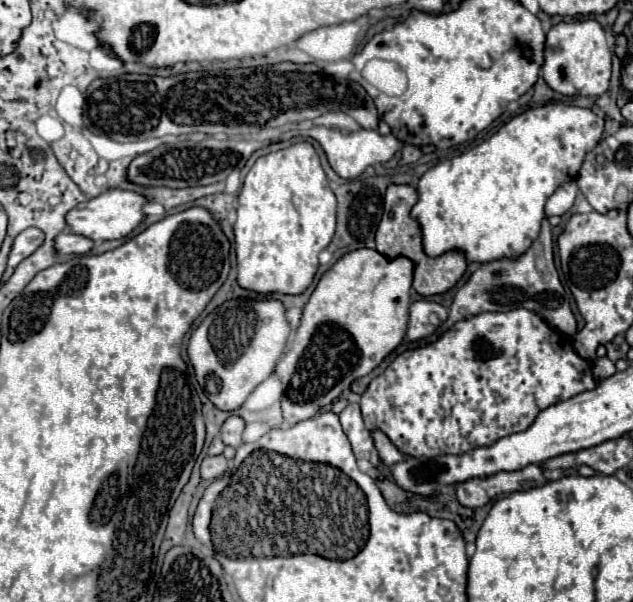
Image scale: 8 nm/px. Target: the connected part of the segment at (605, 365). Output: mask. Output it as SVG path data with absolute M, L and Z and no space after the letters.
M605 356L605 358L597 358L597 360L593 362L593 376L595 376L597 382L613 376L615 372L617 372L617 370L615 370L615 364L613 364L607 356Z

